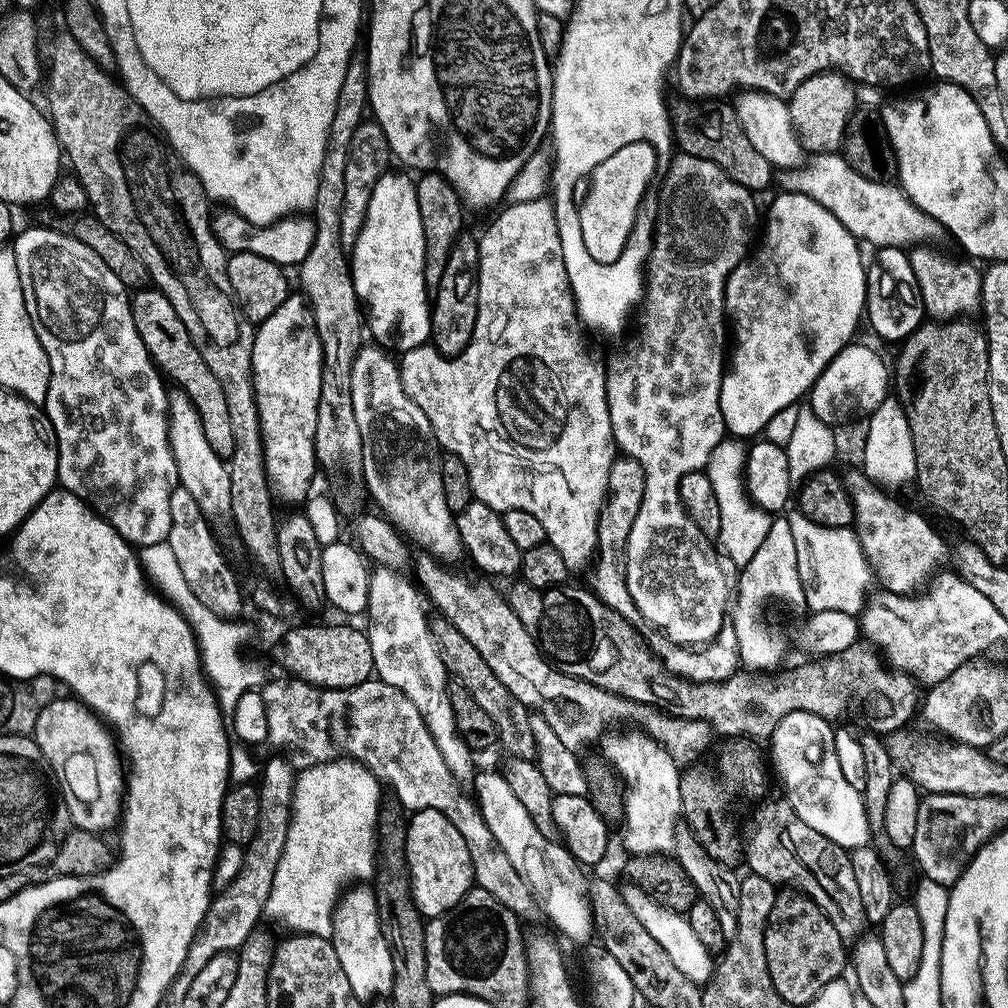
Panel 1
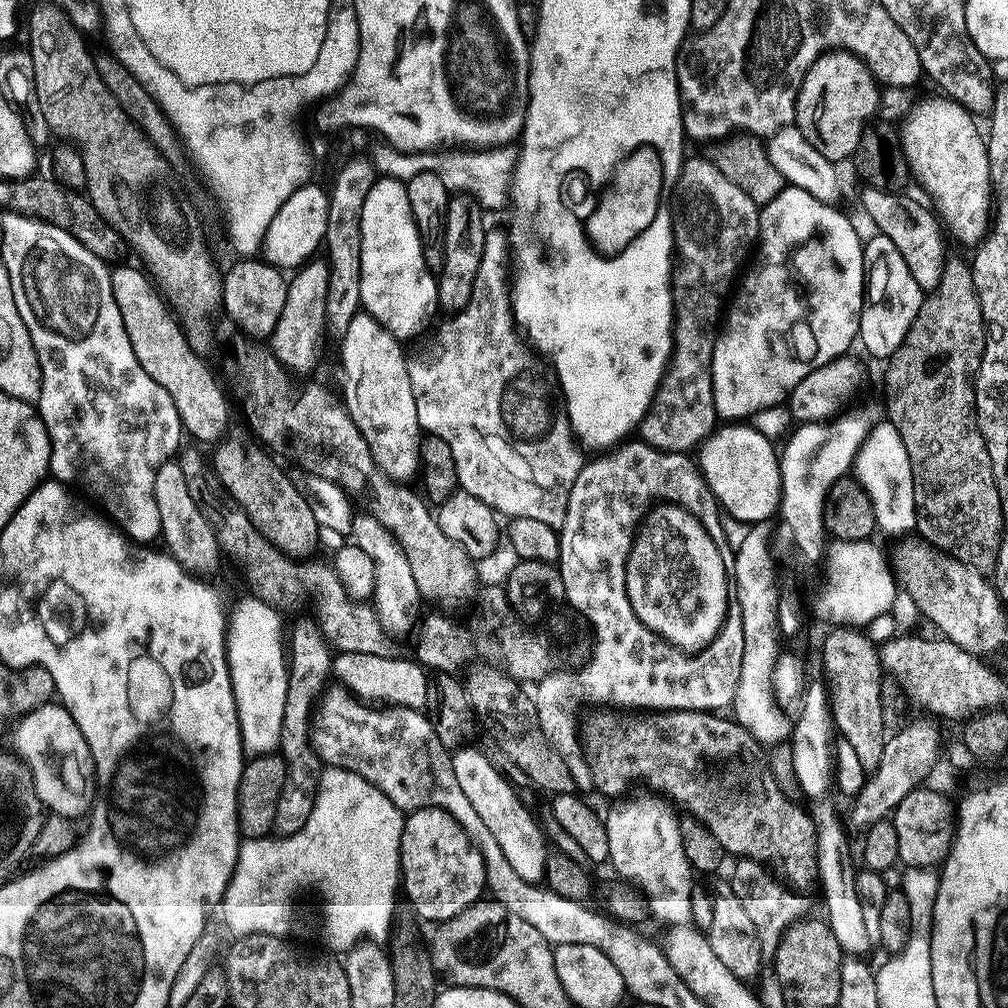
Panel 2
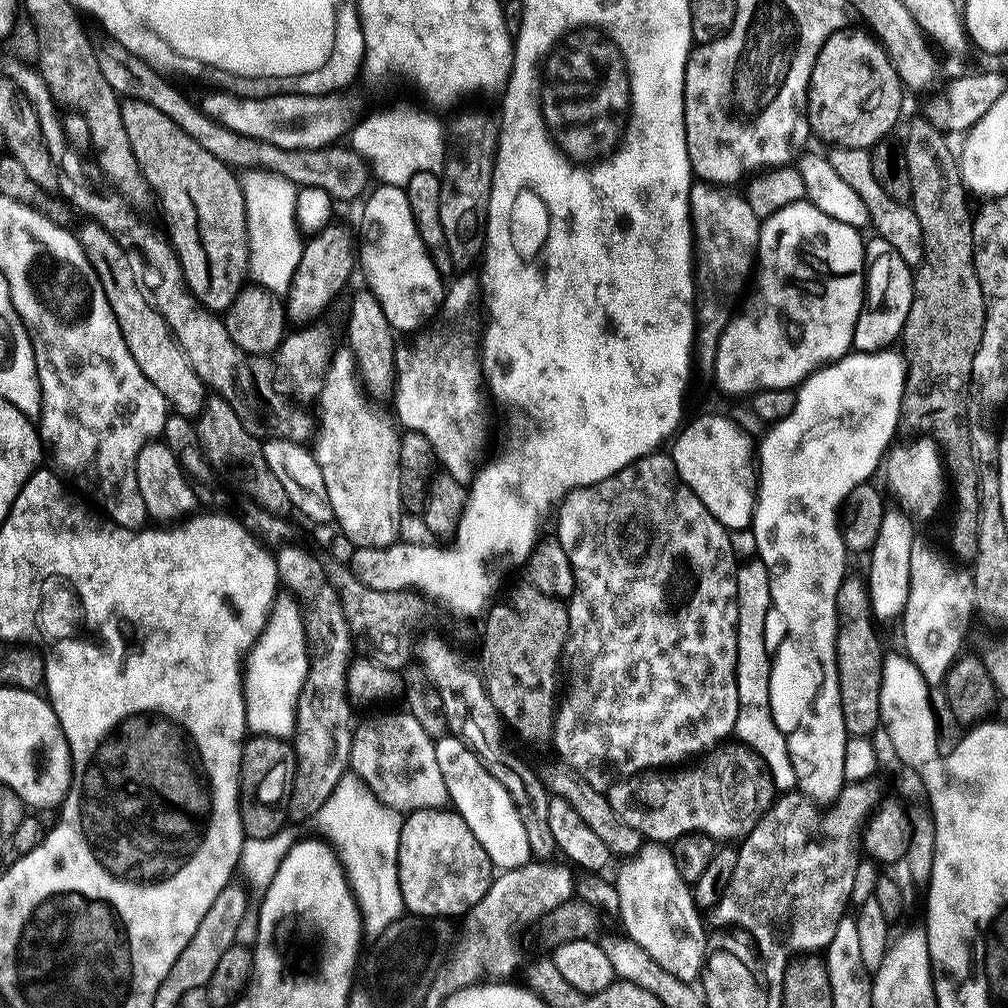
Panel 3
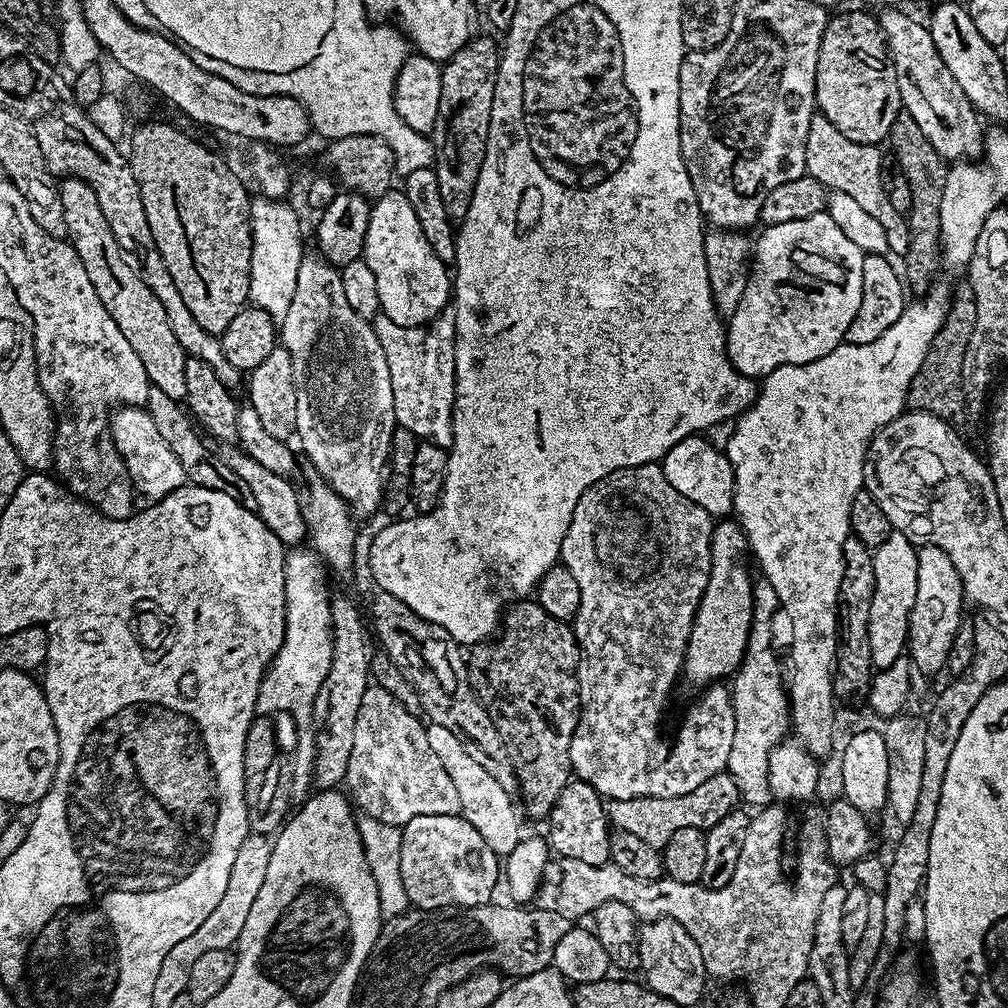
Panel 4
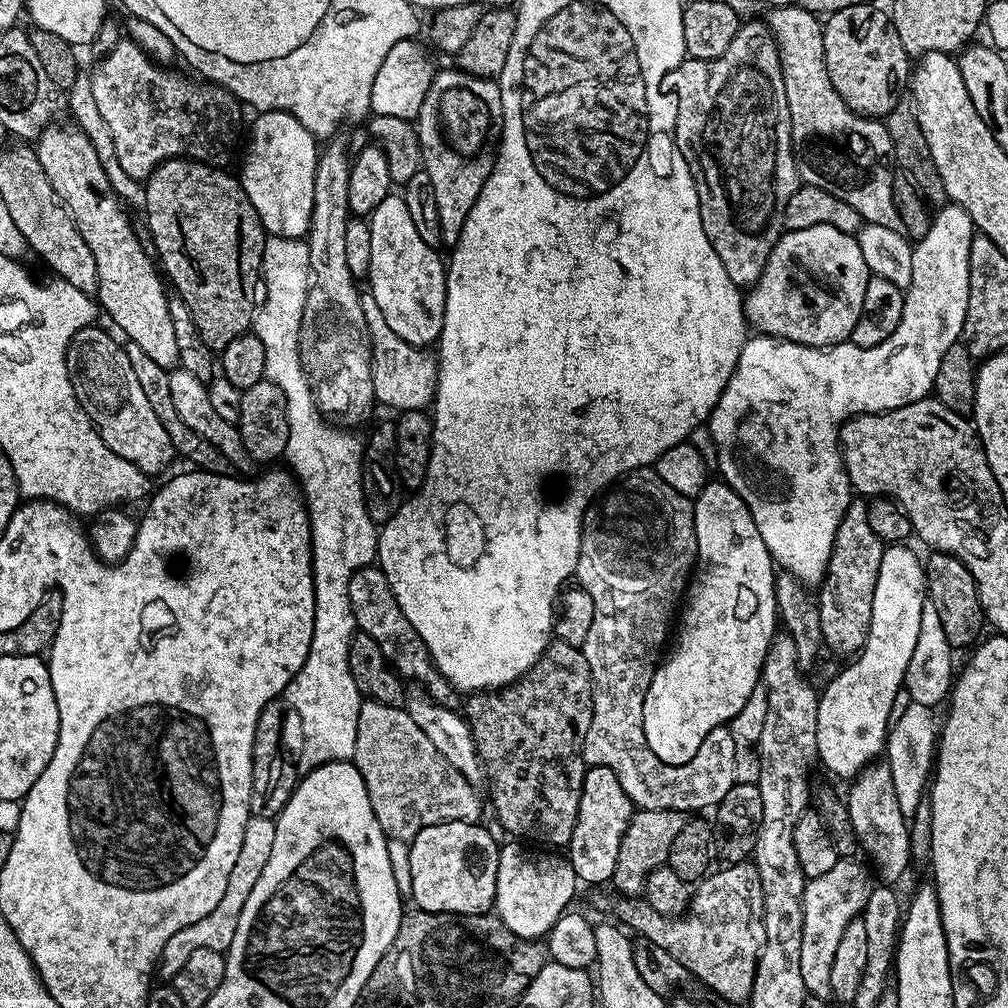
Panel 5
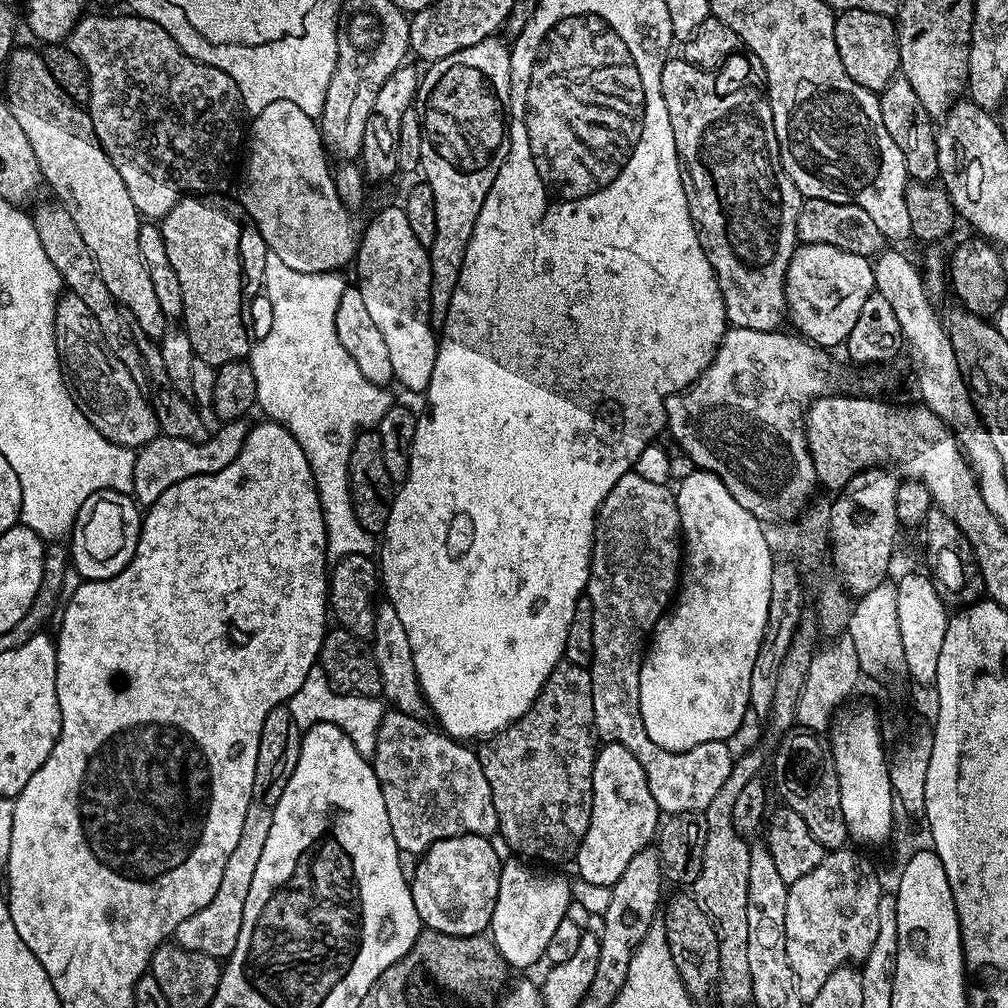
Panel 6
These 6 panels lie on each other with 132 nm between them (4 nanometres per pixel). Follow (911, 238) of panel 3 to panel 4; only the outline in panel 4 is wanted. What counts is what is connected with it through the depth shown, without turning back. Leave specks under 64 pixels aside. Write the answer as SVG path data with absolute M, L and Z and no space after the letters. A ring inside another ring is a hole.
M816 114L810 122L810 134L806 142L807 175L813 176L830 190L850 194L850 198L854 198L854 202L858 202L858 206L862 206L862 210L869 212L873 218L878 218L882 230L886 230L888 252L893 257L904 258L907 257L910 246L908 221L905 213L894 210L890 198L886 198L886 190L882 186L885 157L880 156L880 151L874 144L850 142L842 130L834 130L827 118Z

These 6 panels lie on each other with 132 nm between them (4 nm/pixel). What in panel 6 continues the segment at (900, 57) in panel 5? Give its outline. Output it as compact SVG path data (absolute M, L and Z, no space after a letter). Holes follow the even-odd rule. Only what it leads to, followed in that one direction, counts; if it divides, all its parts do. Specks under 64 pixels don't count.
M850 10L839 13L834 26L834 38L846 74L877 94L900 72L900 41L896 39L893 17L874 14L870 10Z

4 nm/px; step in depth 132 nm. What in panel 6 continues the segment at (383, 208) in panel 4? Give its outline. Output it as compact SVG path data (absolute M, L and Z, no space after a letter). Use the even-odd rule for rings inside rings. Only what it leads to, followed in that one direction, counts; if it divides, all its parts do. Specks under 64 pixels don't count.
M403 207L384 208L372 221L368 224L368 229L363 229L362 235L358 240L358 247L354 257L354 269L356 268L356 276L358 287L362 294L362 302L366 306L367 312L370 313L370 318L374 322L374 326L378 326L378 331L382 334L382 339L386 342L386 350L390 353L390 366L392 367L393 381L398 385L401 384L408 392L427 393L430 386L430 378L434 374L434 362L436 361L436 350L438 347L438 336L432 327L432 311L430 310L430 262L428 261L428 250L422 246L422 242L418 242L418 237L414 234L414 230L410 226L410 221L406 219Z

